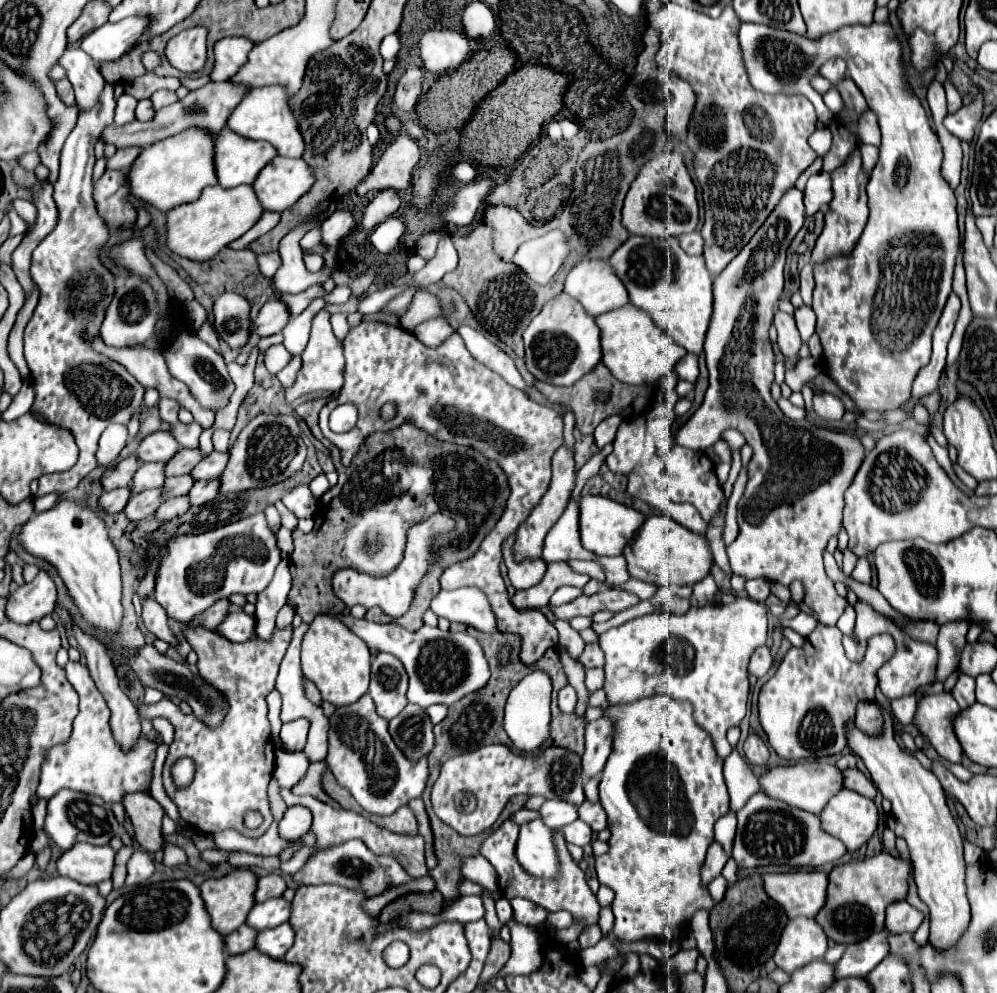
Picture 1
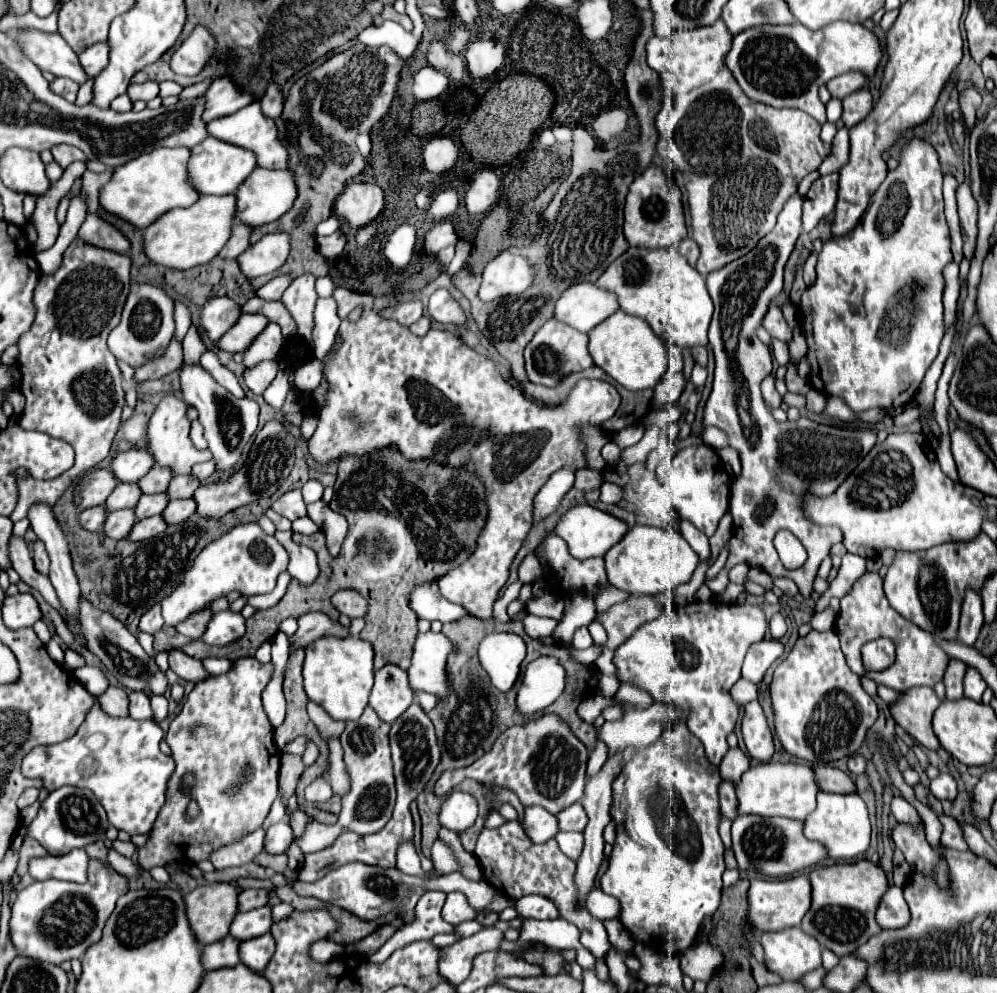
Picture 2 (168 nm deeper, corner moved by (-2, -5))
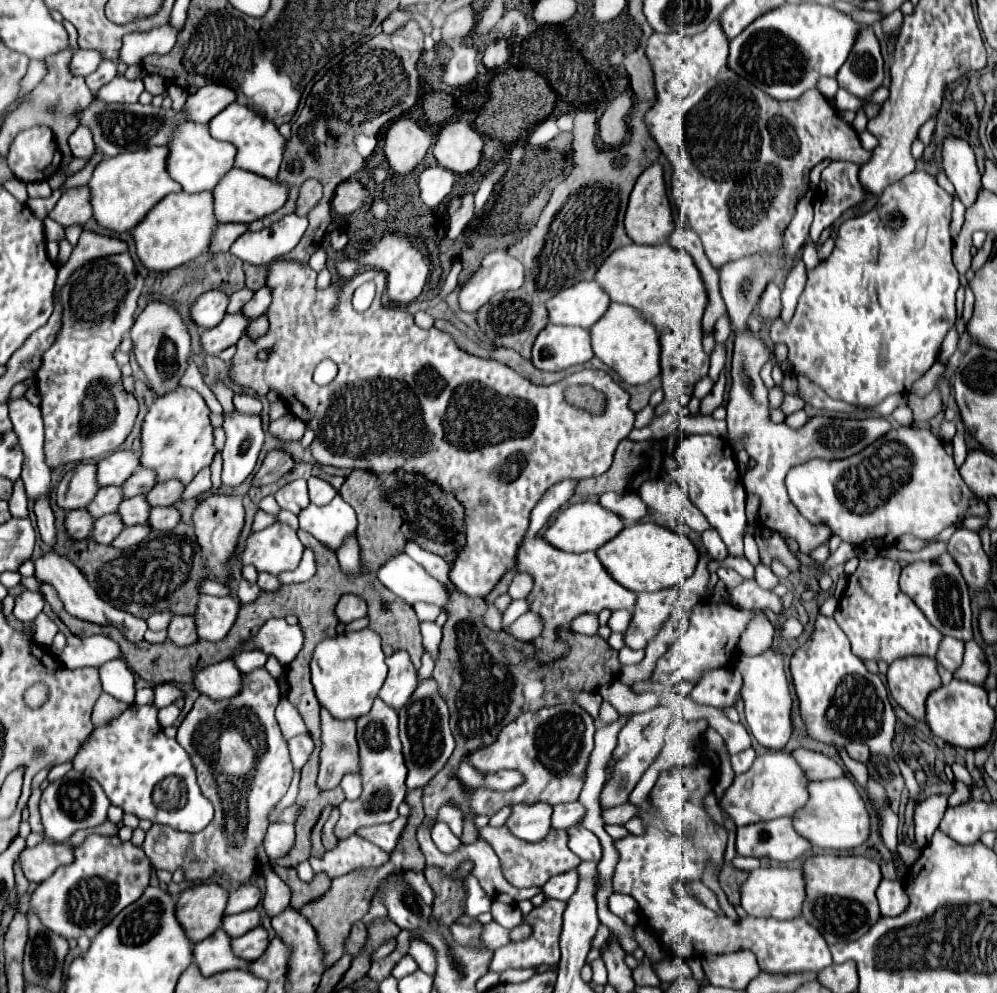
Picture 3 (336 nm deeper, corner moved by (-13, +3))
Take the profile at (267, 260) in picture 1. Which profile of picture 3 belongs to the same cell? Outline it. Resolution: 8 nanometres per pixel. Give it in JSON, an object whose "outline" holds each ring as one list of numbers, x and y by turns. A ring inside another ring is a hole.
{"outline":[[289,214,279,222,271,224,261,232,245,232,241,234,233,246,231,254,249,262,249,264,271,264,273,260,291,252,307,230,307,218]]}

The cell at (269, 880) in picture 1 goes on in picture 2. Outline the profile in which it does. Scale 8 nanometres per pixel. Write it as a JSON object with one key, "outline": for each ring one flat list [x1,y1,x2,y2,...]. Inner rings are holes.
{"outline":[[240,890,238,894,238,912,248,912,268,904,268,890]]}

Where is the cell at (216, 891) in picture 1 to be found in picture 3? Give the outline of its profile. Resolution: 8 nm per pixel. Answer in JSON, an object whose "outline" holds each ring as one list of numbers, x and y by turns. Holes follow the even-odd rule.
{"outline":[[195,884,185,888,177,898,177,920,185,928,185,936,197,944,211,936,223,920,227,890,219,884]]}

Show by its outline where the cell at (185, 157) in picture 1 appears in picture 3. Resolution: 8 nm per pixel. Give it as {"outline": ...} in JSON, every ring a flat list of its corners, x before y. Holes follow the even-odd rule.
{"outline":[[145,148,137,152,123,152,121,156,103,158,89,178,87,186,91,190,91,208,93,218,99,226,113,230,113,232,127,232,137,222,145,218,145,214,167,194,181,192,181,186,171,180,171,176,165,170,167,160,167,148]]}

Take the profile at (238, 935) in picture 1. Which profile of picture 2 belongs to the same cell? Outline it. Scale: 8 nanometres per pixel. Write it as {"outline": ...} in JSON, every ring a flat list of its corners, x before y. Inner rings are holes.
{"outline":[[226,936,214,944,204,946,204,950,202,950,204,968,206,970,218,970,218,968,236,966,240,962,238,944,240,944,240,940,234,940,234,936]]}

